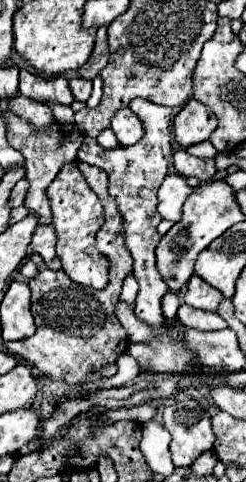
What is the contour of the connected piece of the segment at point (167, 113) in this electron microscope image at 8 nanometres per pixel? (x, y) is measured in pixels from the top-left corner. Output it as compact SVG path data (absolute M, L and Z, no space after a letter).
M133 99L129 107L141 115L145 135L143 139L133 145L133 147L115 147L115 149L103 149L97 139L87 137L81 151L77 153L77 161L85 161L89 165L95 165L109 175L109 195L115 197L117 207L125 219L125 239L127 247L133 255L133 275L139 283L139 295L135 301L135 315L151 325L161 325L163 311L161 311L161 299L167 293L167 285L161 279L159 271L155 269L155 247L161 241L161 235L157 233L157 225L163 219L157 211L157 189L161 187L167 167L169 167L169 157L173 155L173 135L171 135L171 109L163 105L149 103L145 99Z

